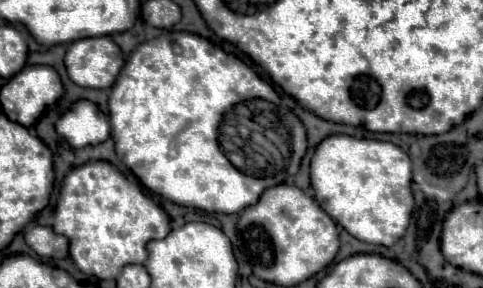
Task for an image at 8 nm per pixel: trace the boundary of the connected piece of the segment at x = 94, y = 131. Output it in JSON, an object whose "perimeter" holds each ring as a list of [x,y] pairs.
{"perimeter":[[[78,99],[58,117],[56,133],[64,137],[72,149],[98,145],[110,135],[110,119],[106,133],[106,115],[100,111],[100,107],[94,101]]]}

